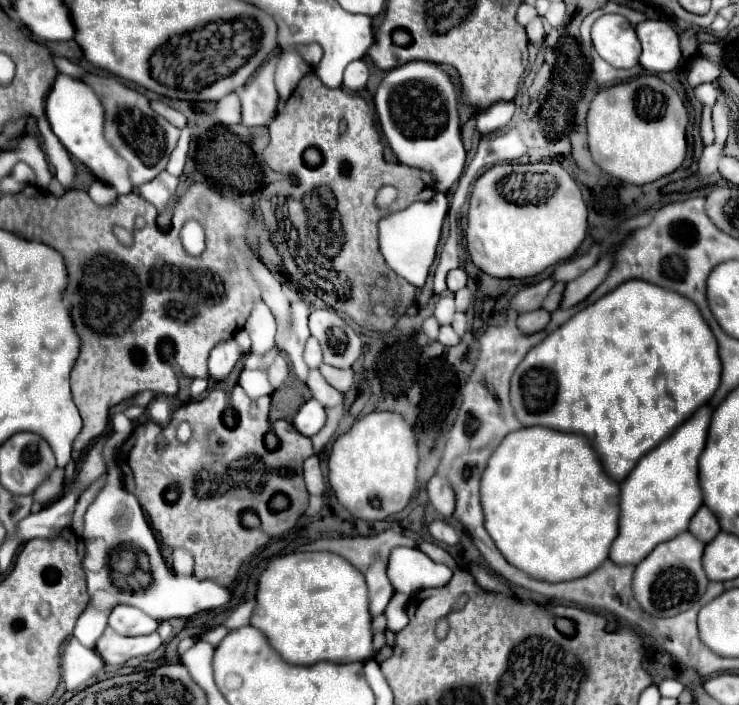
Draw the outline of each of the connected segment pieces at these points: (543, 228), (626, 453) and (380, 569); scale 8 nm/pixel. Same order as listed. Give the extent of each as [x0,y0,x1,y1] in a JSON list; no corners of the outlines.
[[466,163,588,279],[510,279,720,481],[366,559,394,617]]

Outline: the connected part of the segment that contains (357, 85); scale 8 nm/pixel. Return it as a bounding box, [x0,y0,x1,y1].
[344,59,370,91]

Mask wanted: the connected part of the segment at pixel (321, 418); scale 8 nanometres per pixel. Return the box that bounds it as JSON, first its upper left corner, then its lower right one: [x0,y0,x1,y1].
[294,399,326,437]

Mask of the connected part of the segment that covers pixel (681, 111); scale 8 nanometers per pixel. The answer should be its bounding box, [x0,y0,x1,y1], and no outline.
[586,75,688,185]

